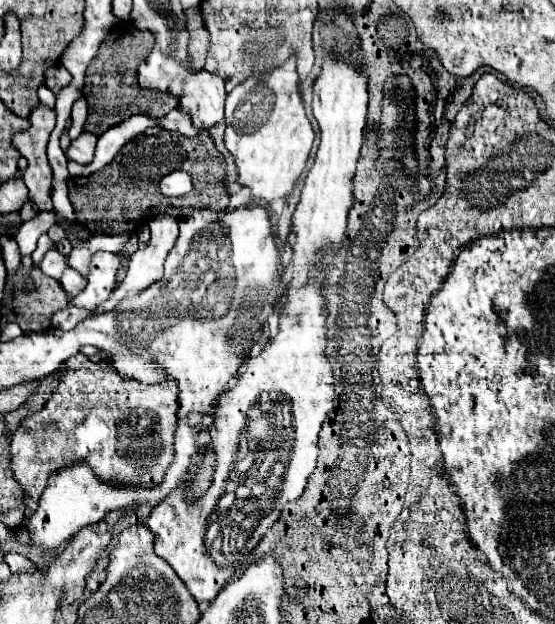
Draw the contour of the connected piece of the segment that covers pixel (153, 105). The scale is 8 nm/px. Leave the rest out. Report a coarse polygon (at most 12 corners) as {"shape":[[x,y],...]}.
{"shape":[[113,28],[87,68],[85,124],[101,136],[131,114],[165,116],[173,94],[141,88],[155,42]]}

